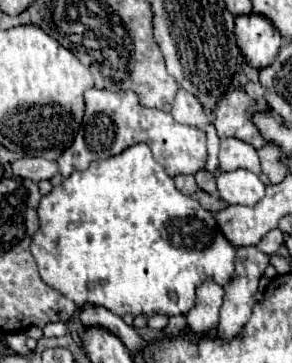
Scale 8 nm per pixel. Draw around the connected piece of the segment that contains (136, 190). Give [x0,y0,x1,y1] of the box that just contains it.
[31,143,235,315]

